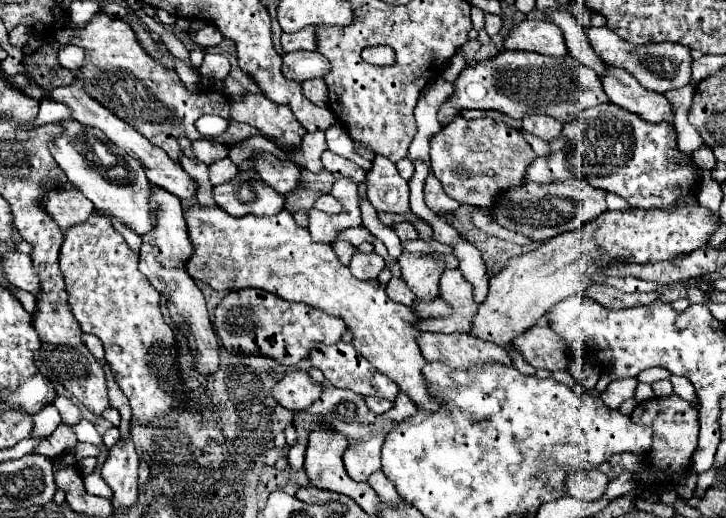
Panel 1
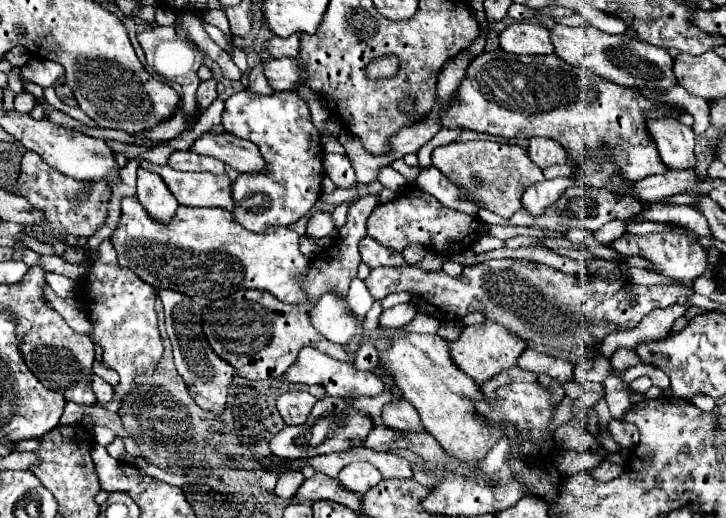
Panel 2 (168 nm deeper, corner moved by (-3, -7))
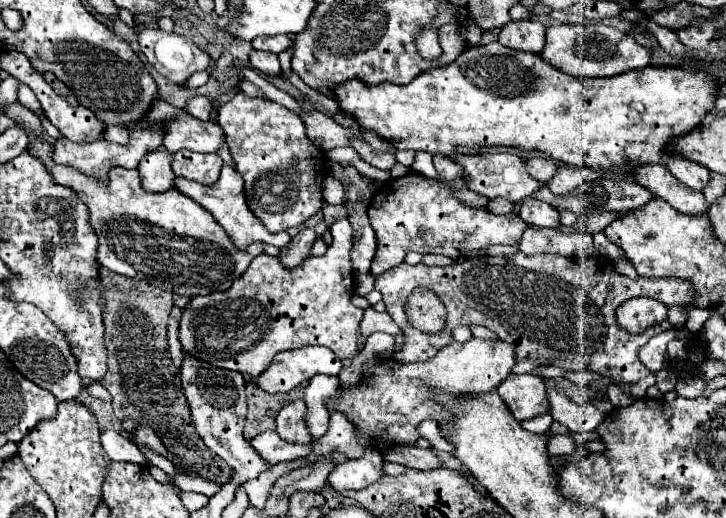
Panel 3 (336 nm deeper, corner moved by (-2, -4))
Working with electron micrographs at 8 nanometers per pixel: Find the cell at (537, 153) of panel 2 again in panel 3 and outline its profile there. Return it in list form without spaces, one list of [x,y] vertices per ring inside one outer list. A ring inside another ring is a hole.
[[[533,157],[527,161],[527,171],[539,181],[539,183],[547,183],[553,173],[557,171],[557,165],[555,161],[551,159],[545,159],[545,157]]]

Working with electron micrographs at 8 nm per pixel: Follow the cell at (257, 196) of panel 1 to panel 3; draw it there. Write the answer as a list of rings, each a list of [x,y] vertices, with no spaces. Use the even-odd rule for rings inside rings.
[[[237,93],[217,113],[237,171],[245,181],[247,205],[267,231],[279,233],[297,227],[321,209],[321,183],[327,175],[327,157],[307,137],[299,113],[271,99],[247,97],[245,93]]]

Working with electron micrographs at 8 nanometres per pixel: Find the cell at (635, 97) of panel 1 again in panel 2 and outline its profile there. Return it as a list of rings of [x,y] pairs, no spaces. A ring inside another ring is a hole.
[[[652,120],[652,136],[668,170],[696,170],[694,132],[678,120]]]

